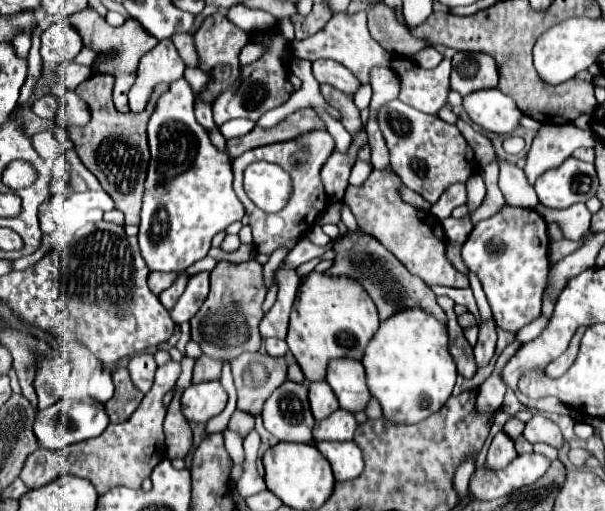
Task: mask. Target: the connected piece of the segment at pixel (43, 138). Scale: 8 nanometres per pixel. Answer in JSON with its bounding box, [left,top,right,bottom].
[33,131,57,155]

